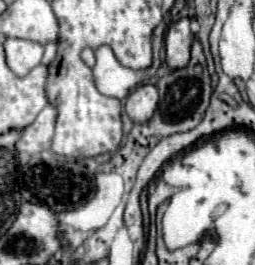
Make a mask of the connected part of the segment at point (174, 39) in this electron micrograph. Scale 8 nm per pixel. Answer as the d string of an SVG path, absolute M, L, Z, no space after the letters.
M181 17L177 23L169 27L165 37L165 49L167 49L167 65L171 69L181 69L189 63L191 41L193 33L189 29L189 17Z

